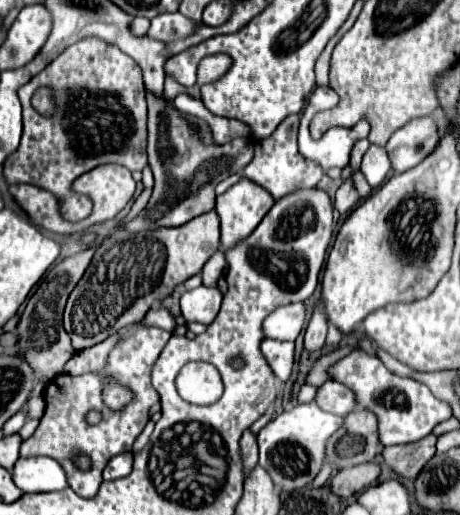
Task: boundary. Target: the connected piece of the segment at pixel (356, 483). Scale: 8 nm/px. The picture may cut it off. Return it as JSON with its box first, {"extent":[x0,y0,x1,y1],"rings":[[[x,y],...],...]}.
{"extent":[330,462,380,498],"rings":[[[364,462],[354,468],[340,470],[330,480],[330,490],[332,490],[332,494],[336,494],[340,498],[350,498],[350,496],[362,492],[364,488],[372,486],[378,476],[380,476],[380,466],[376,466],[374,462]]]}

